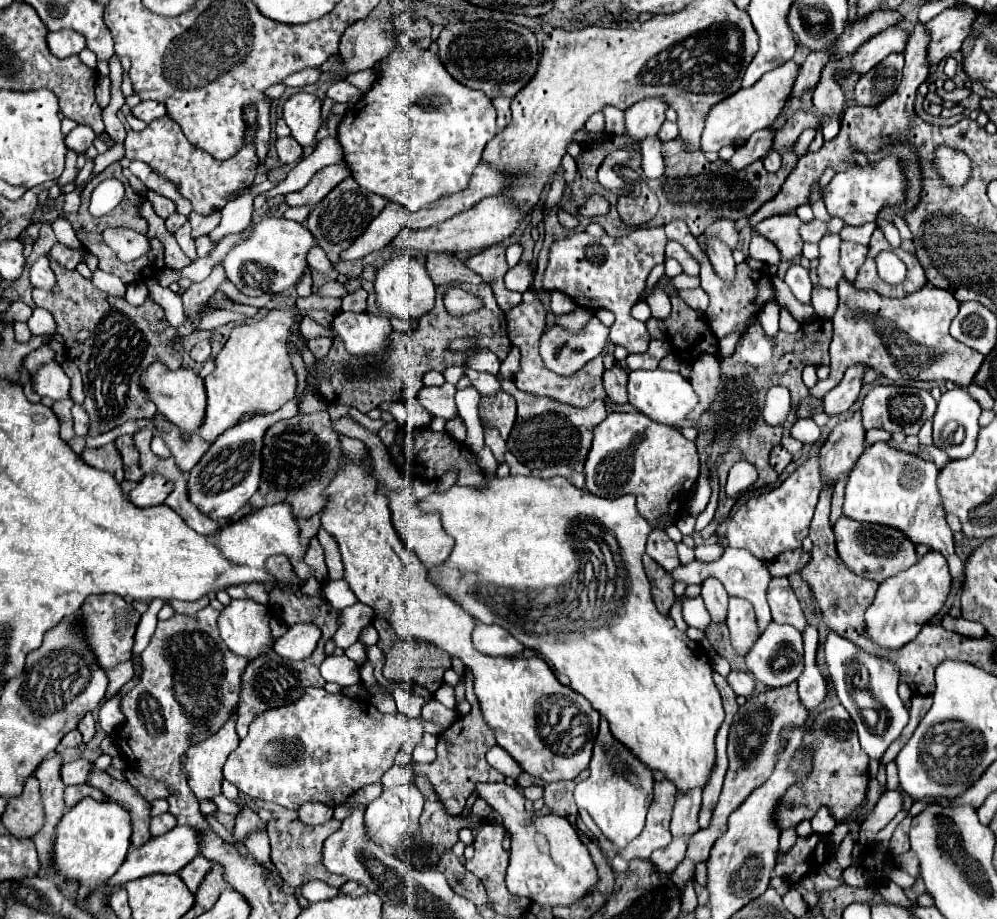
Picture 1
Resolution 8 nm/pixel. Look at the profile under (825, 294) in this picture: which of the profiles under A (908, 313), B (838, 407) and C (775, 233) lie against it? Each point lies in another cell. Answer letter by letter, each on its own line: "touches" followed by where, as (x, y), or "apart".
A: touches (837, 304)
B: apart
C: apart

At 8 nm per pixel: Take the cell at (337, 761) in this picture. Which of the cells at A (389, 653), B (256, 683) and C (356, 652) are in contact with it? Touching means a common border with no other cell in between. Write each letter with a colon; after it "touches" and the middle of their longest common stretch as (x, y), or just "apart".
A: apart
B: touches (278, 707)
C: apart

